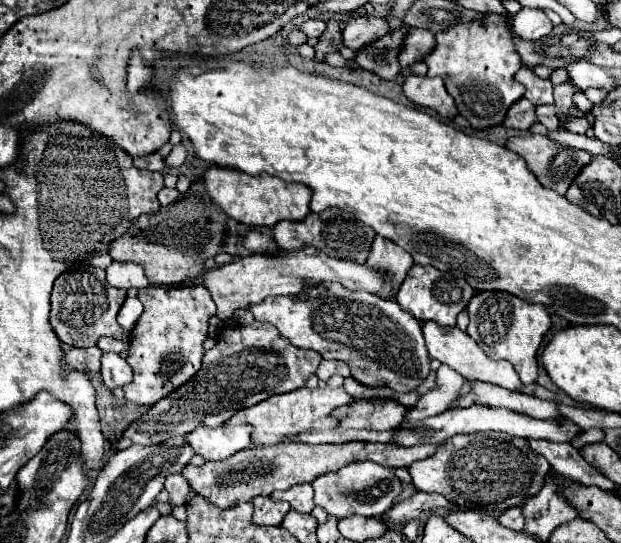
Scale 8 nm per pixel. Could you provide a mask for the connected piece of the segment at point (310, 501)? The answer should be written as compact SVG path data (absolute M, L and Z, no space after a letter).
M298 483L296 487L290 487L288 491L274 491L272 499L290 501L292 509L300 513L310 513L314 507L314 491L310 483Z

